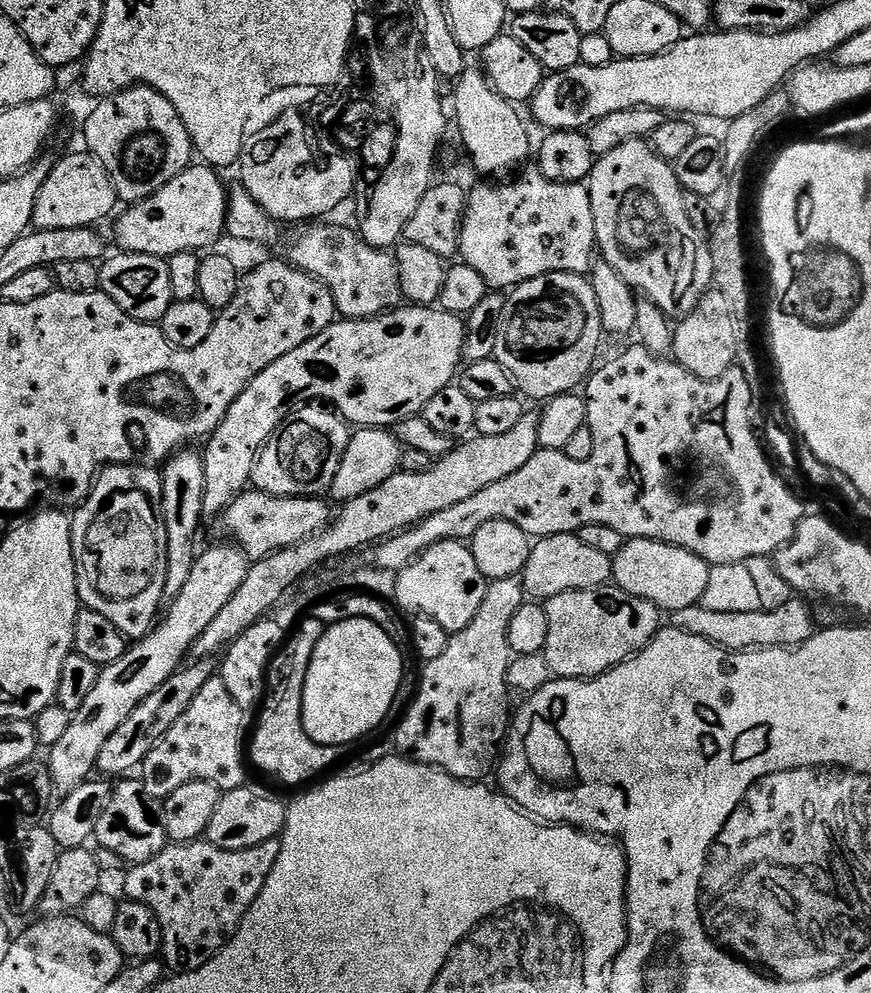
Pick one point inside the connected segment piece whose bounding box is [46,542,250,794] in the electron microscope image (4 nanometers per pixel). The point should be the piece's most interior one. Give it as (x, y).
(122, 686)

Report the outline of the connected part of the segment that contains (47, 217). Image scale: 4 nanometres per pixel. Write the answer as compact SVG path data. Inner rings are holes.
M87 150L72 152L49 167L46 182L42 182L42 190L38 190L38 202L34 202L32 223L39 230L90 228L99 225L99 220L108 215L111 217L117 211L116 204L116 187L100 159Z

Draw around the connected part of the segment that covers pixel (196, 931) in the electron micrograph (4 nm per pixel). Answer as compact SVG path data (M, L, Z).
M204 838L190 844L169 843L161 847L159 852L149 855L142 863L127 869L123 895L154 910L158 926L162 926L160 950L163 963L176 974L193 972L206 966L210 958L217 956L228 945L233 934L240 928L242 918L246 918L250 906L254 906L258 894L262 894L262 886L266 886L266 878L270 878L270 870L274 870L274 862L278 862L279 853L279 839L262 842L262 846L250 846L246 850L222 850Z

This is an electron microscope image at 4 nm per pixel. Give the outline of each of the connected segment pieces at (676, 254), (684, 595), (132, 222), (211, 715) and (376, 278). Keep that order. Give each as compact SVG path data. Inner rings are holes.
M647 139L630 140L622 142L620 146L614 146L614 150L610 150L610 154L599 157L592 165L592 174L586 181L586 187L590 194L590 206L594 214L594 230L596 231L596 247L603 261L610 266L614 266L614 270L618 270L618 274L622 278L622 282L626 282L632 287L633 292L639 294L643 299L654 302L654 306L658 306L658 310L662 310L662 314L666 314L670 318L683 318L689 316L691 312L698 306L698 302L713 287L714 264L708 254L700 256L701 237L696 234L694 226L690 224L689 215L682 204L684 189L681 188L678 178L676 177L676 169L667 160L663 160L656 151L653 150L651 143Z
M625 539L622 550L618 550L618 554L612 557L612 580L615 587L634 598L650 602L668 614L700 604L710 572L711 567L702 558L698 558L698 554L690 554L690 550L682 550L657 540Z
M196 162L186 170L182 170L182 174L178 174L178 178L170 178L170 182L166 182L166 186L162 186L162 190L150 194L150 198L125 207L123 209L125 212L121 211L115 217L115 220L117 219L115 247L117 244L117 249L125 252L150 254L161 258L183 252L199 253L200 248L210 247L219 236L225 235L224 222L228 208L228 192L225 181L220 181L220 176L221 173L217 169L203 162Z
M219 674L210 678L194 702L190 702L186 714L170 726L170 730L158 742L158 746L144 760L142 765L142 788L153 801L167 800L178 786L186 782L214 782L224 792L245 787L244 764L246 768L246 732L244 736L246 710L230 698L226 682Z
M312 222L301 236L292 240L287 263L320 280L336 300L336 311L345 320L368 320L399 305L402 300L396 257L391 251L375 248L360 237L355 227Z

